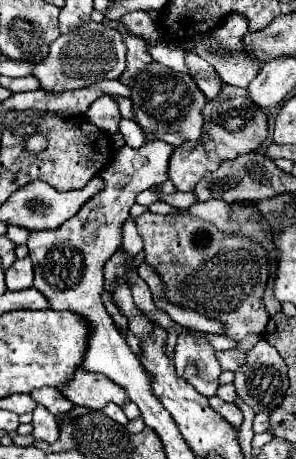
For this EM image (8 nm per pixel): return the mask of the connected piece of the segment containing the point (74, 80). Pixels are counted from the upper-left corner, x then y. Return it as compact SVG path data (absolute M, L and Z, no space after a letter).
M88 22L76 28L72 34L62 34L50 46L48 58L42 64L38 64L32 74L40 80L40 86L44 92L62 94L66 90L92 86L100 80L118 80L124 68L126 68L124 36L106 24Z

